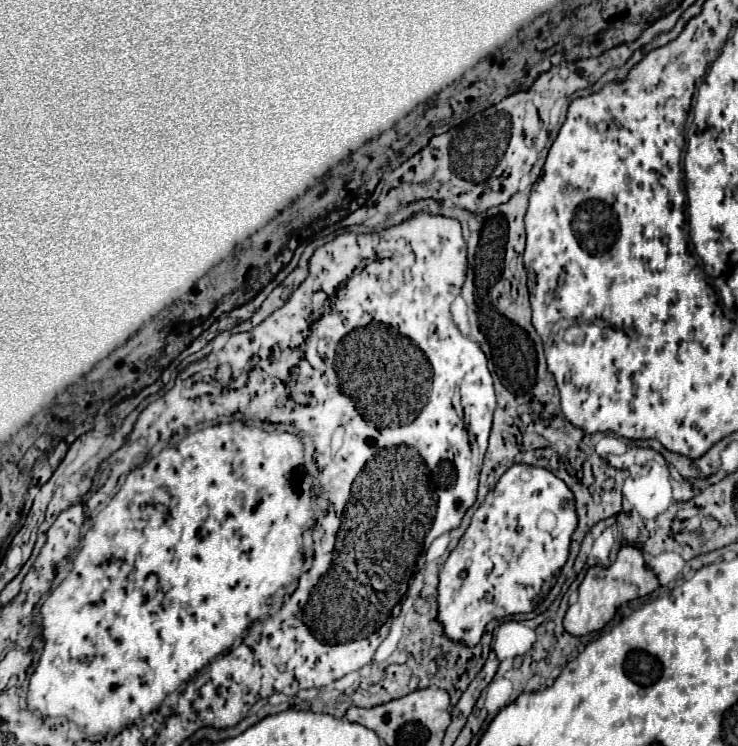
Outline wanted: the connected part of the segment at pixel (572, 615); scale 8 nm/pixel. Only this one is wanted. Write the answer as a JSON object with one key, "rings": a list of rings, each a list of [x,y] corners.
{"rings":[[[623,545],[619,549],[615,561],[609,567],[601,567],[601,565],[589,567],[583,583],[579,585],[579,599],[575,605],[571,605],[567,609],[563,625],[571,635],[587,635],[591,631],[603,629],[603,625],[613,619],[617,607],[621,607],[623,603],[627,603],[631,599],[649,595],[657,587],[659,587],[659,579],[647,567],[643,551],[635,545]]]}

